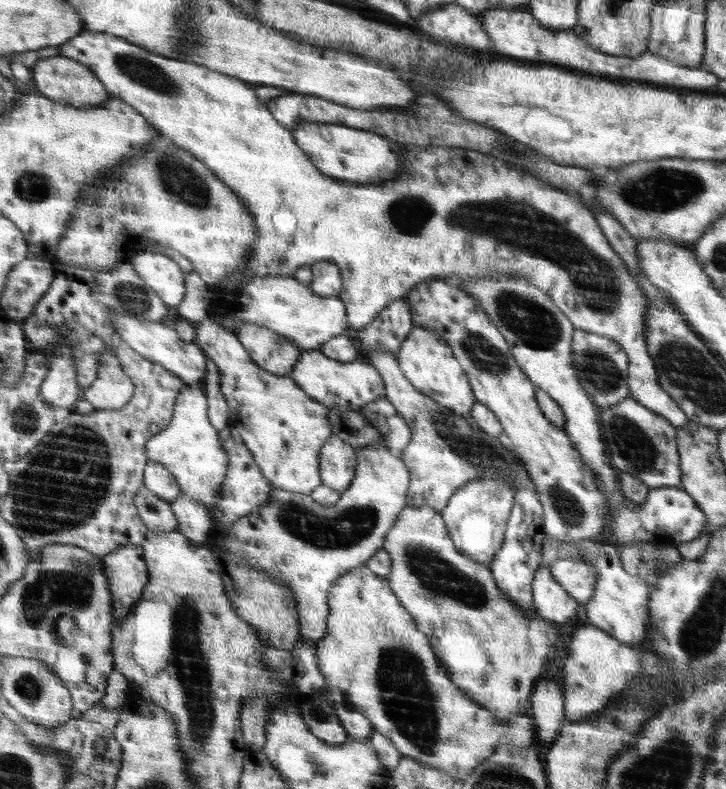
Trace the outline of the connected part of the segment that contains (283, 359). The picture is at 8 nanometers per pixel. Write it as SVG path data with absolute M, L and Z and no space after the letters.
M244 323L238 335L255 363L276 375L289 376L303 354L295 341L265 326Z

